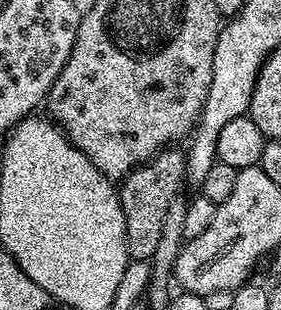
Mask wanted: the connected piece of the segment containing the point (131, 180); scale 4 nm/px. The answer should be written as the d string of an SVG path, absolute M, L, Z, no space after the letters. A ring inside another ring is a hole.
M177 146L165 148L120 181L119 195L125 219L125 245L130 260L151 260L158 249L159 238L162 237L167 210L170 209L171 202L182 195L181 184L186 183L185 152L179 149Z

